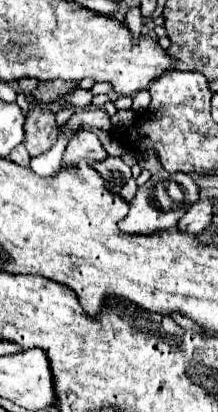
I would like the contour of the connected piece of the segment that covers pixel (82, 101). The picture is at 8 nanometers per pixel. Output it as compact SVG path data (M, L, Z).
M77 89L73 93L64 96L59 100L59 105L72 105L78 108L85 108L93 99L93 95L90 90Z

